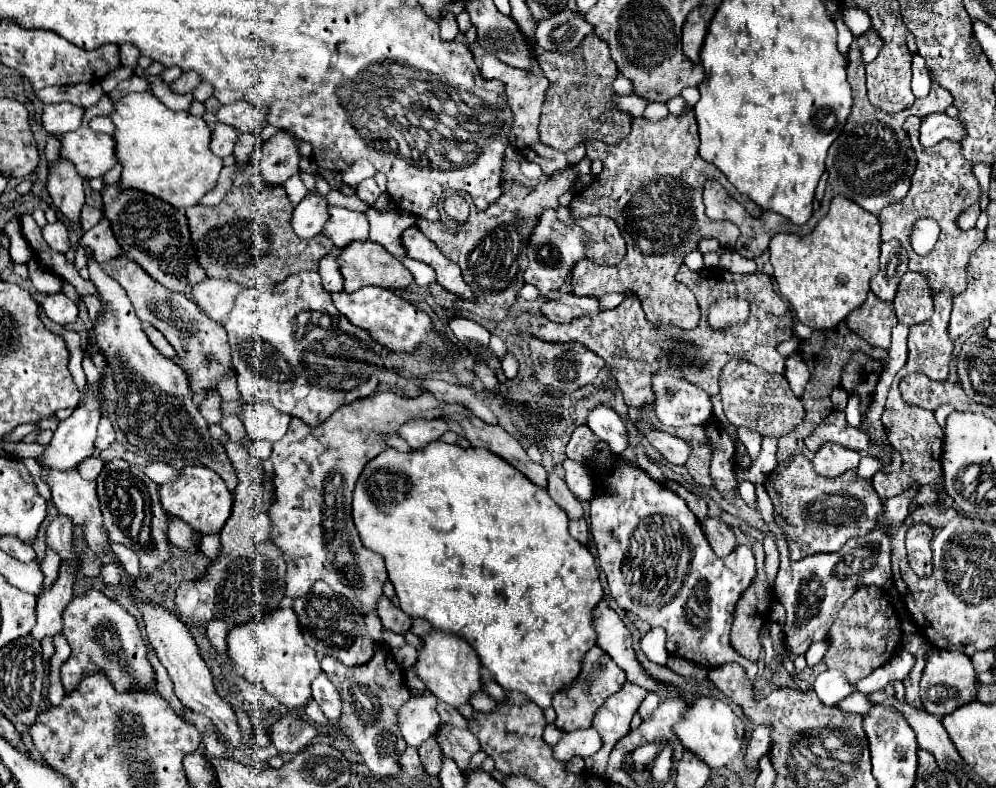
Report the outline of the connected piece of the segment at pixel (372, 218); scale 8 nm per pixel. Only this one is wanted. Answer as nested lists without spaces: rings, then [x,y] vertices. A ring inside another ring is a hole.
[[[368,208],[364,214],[370,222],[369,240],[382,244],[388,252],[396,256],[404,256],[404,250],[400,250],[400,230],[404,230],[404,226],[412,226],[416,218],[398,208],[390,212],[378,212],[374,208]]]

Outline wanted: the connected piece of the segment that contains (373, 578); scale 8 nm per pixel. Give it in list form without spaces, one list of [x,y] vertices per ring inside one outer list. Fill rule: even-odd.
[[[378,392],[368,398],[360,398],[350,402],[348,406],[340,406],[336,414],[324,426],[304,426],[298,418],[290,420],[288,432],[276,444],[272,444],[270,460],[274,464],[274,502],[268,508],[268,516],[272,522],[270,540],[282,550],[286,562],[286,590],[284,596],[300,598],[306,596],[310,586],[316,580],[324,580],[336,592],[348,596],[352,604],[360,610],[376,610],[376,602],[382,596],[382,586],[388,580],[388,572],[384,566],[384,558],[372,550],[358,552],[364,548],[358,532],[352,522],[350,506],[352,506],[352,490],[354,484],[364,470],[366,462],[376,458],[382,450],[386,450],[386,436],[398,434],[398,428],[412,420],[454,420],[458,422],[472,448],[486,448],[492,454],[510,462],[516,470],[520,470],[534,484],[546,488],[548,478],[546,470],[532,462],[526,450],[500,426],[490,426],[470,410],[458,404],[438,402],[432,394],[420,394],[418,398],[404,398],[392,392]],[[332,544],[348,544],[330,548]],[[338,562],[352,562],[352,584],[346,584],[344,566]]]

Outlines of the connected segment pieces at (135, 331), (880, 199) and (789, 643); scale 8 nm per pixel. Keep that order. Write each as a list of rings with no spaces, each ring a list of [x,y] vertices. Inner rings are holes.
[[[88,256],[88,272],[102,302],[102,314],[94,324],[94,340],[114,374],[114,386],[118,392],[116,422],[128,444],[164,462],[202,464],[214,470],[226,482],[226,488],[234,492],[238,480],[232,462],[228,460],[224,446],[208,434],[208,424],[192,402],[186,374],[148,342],[142,322],[136,318],[124,288],[102,270],[94,256]]]
[[[866,32],[852,42],[846,72],[848,72],[848,82],[852,88],[854,104],[852,104],[852,112],[848,116],[848,122],[846,122],[842,134],[834,140],[834,144],[828,150],[828,158],[826,158],[828,186],[826,186],[826,194],[820,202],[820,208],[826,206],[826,210],[828,210],[830,198],[834,198],[836,194],[842,194],[842,196],[850,198],[852,202],[856,202],[858,206],[862,206],[864,210],[868,210],[872,214],[880,214],[880,210],[884,206],[888,206],[888,202],[898,202],[900,198],[904,198],[904,194],[910,188],[910,178],[916,170],[916,154],[908,142],[908,134],[902,128],[904,120],[908,116],[926,116],[930,112],[946,110],[948,106],[952,106],[952,96],[942,86],[936,86],[936,82],[932,82],[930,94],[922,100],[916,100],[910,108],[906,108],[898,114],[880,112],[880,108],[870,106],[868,96],[866,96],[864,64],[860,60],[860,52],[858,52],[858,48],[864,44],[876,44],[880,48],[882,40],[874,32]]]
[[[762,484],[756,486],[756,510],[762,518],[768,518],[768,526],[776,536],[776,546],[780,552],[780,570],[774,582],[776,600],[786,608],[786,620],[780,624],[784,634],[786,650],[794,656],[804,654],[812,642],[824,640],[828,626],[836,620],[838,610],[844,606],[850,594],[862,586],[882,588],[892,582],[890,572],[890,536],[884,530],[872,530],[866,536],[852,538],[846,542],[844,550],[836,554],[812,554],[800,562],[788,560],[788,544],[784,542],[784,532],[772,522],[772,500]]]

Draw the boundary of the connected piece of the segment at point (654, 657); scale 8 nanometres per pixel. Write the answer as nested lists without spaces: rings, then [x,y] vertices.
[[[652,628],[646,636],[642,636],[640,640],[640,650],[646,654],[646,658],[650,662],[656,664],[664,664],[668,658],[668,652],[664,650],[664,642],[666,642],[666,634],[660,628]]]

